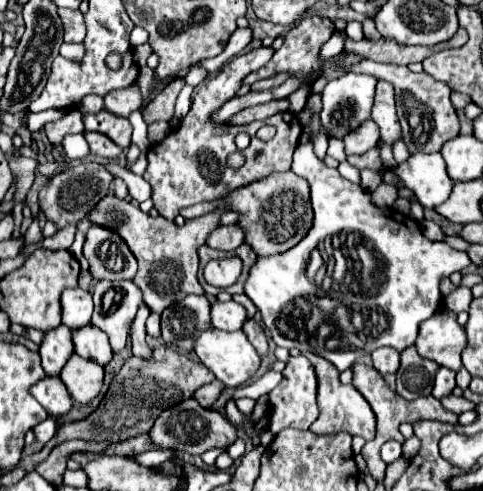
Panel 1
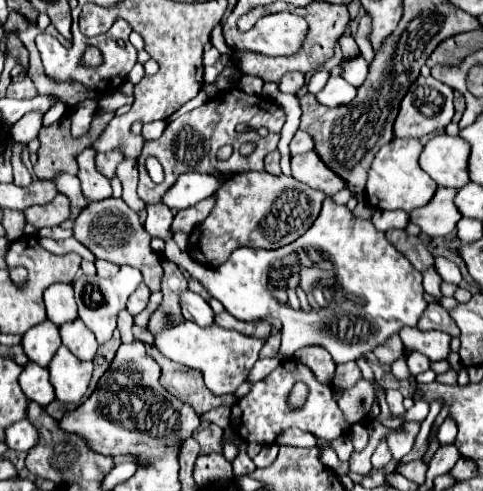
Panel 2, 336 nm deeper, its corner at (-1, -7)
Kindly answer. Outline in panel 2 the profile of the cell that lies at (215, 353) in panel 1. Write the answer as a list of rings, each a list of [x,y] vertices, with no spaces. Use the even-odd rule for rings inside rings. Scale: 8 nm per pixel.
[[[183,321],[155,335],[155,345],[159,351],[163,351],[167,359],[203,371],[205,385],[213,395],[227,395],[237,391],[237,387],[247,379],[253,363],[259,359],[259,351],[263,343],[265,343],[263,339],[247,337],[239,331],[229,331],[219,325],[203,329],[191,321]]]

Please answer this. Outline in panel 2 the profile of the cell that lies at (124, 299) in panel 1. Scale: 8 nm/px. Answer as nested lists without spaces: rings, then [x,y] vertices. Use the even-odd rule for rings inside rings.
[[[123,265],[121,271],[111,279],[99,279],[99,277],[87,277],[81,275],[73,281],[75,299],[79,305],[79,319],[95,333],[97,341],[103,345],[111,339],[113,331],[117,329],[117,315],[125,309],[129,295],[139,287],[139,269]]]

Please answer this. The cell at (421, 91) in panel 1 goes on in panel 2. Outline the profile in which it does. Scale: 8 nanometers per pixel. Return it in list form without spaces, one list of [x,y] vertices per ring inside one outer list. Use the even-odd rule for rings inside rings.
[[[419,77],[419,79],[415,79],[413,87],[407,89],[407,95],[401,101],[399,115],[393,123],[395,137],[397,139],[403,139],[403,137],[421,139],[425,135],[443,131],[445,125],[451,121],[453,113],[455,113],[453,111],[453,89],[433,77]]]

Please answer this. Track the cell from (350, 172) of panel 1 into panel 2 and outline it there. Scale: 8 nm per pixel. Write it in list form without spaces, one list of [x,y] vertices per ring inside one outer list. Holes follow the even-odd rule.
[[[357,57],[353,61],[343,63],[345,71],[343,71],[343,79],[349,81],[353,87],[361,87],[367,79],[367,63],[363,57]]]

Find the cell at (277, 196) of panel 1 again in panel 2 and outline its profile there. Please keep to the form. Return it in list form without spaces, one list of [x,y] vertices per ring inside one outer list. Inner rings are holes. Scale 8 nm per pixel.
[[[247,171],[233,175],[223,189],[217,191],[217,203],[211,215],[195,227],[189,237],[187,253],[205,267],[219,267],[239,247],[279,249],[299,239],[317,219],[325,195],[287,175],[271,175],[267,171]]]

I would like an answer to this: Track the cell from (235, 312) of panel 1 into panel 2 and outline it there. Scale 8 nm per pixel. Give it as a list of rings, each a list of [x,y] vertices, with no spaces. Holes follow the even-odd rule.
[[[185,291],[181,295],[181,311],[183,311],[185,319],[195,321],[201,327],[215,325],[215,313],[213,313],[213,309],[209,307],[209,303],[201,295],[197,295],[193,291]]]

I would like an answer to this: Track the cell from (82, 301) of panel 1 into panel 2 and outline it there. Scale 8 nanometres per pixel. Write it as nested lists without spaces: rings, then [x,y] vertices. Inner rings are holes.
[[[55,283],[47,287],[45,307],[47,307],[47,319],[53,321],[55,325],[63,325],[79,317],[73,287],[67,283]]]

